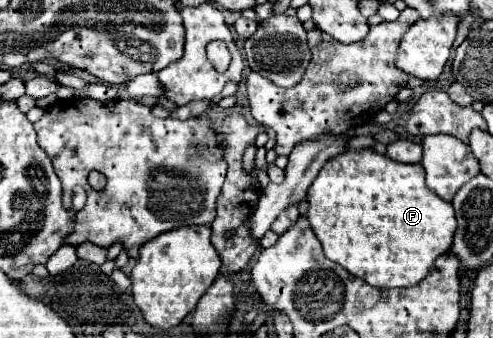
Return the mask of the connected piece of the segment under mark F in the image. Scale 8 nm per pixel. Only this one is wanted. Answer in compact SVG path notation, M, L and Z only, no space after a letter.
M373 148L347 150L327 160L307 190L307 202L307 220L321 240L325 256L375 288L415 286L427 276L433 260L451 248L457 228L453 206L427 188L421 164L401 164Z

